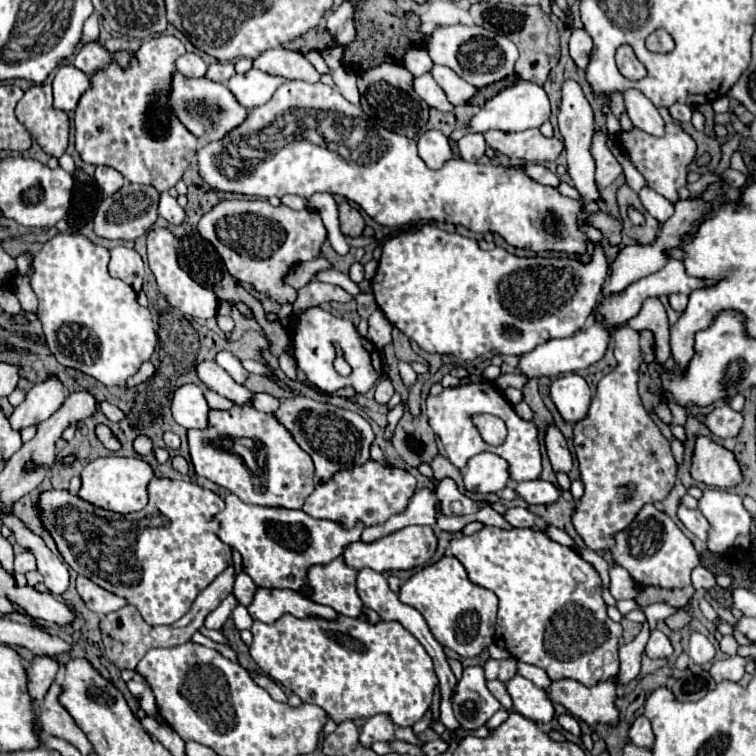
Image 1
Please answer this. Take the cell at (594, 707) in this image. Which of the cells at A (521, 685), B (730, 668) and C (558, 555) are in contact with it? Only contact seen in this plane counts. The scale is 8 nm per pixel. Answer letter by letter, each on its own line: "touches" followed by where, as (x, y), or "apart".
A: touches (548, 697)
B: apart
C: touches (583, 684)

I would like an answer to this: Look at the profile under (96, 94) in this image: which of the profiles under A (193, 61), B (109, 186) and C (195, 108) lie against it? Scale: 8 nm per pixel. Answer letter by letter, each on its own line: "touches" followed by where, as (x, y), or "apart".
A: touches (177, 58)
B: touches (114, 170)
C: touches (176, 116)

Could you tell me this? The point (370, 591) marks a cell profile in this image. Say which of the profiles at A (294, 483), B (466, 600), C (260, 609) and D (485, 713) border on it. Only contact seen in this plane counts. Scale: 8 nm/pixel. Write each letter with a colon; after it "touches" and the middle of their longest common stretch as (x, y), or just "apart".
A: apart
B: touches (424, 619)
C: apart
D: touches (453, 712)

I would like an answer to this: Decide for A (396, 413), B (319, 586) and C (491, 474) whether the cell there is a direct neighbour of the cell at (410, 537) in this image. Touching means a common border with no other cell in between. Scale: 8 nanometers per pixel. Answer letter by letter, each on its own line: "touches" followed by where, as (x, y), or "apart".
A: apart
B: touches (348, 564)
C: apart

